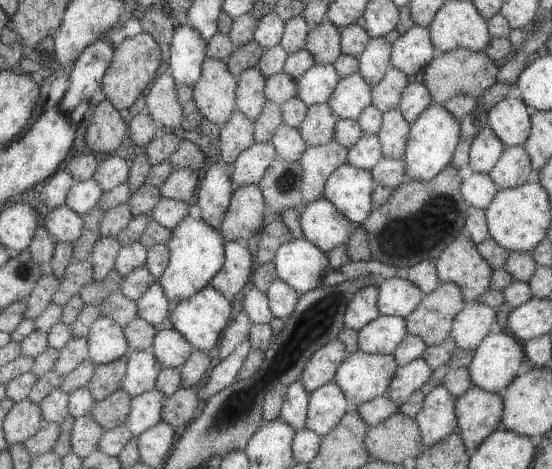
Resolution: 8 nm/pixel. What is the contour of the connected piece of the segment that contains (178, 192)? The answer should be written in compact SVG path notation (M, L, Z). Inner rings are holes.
M191 168L173 169L159 186L159 196L191 203L194 199L199 172Z

